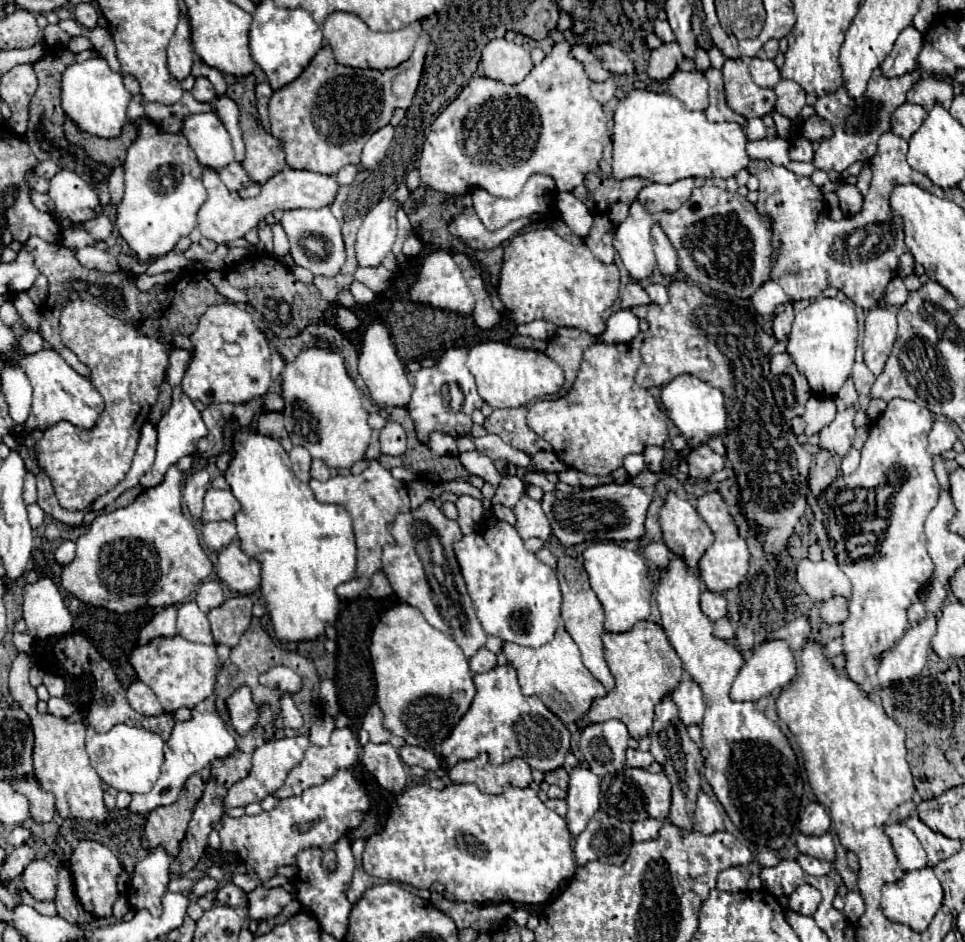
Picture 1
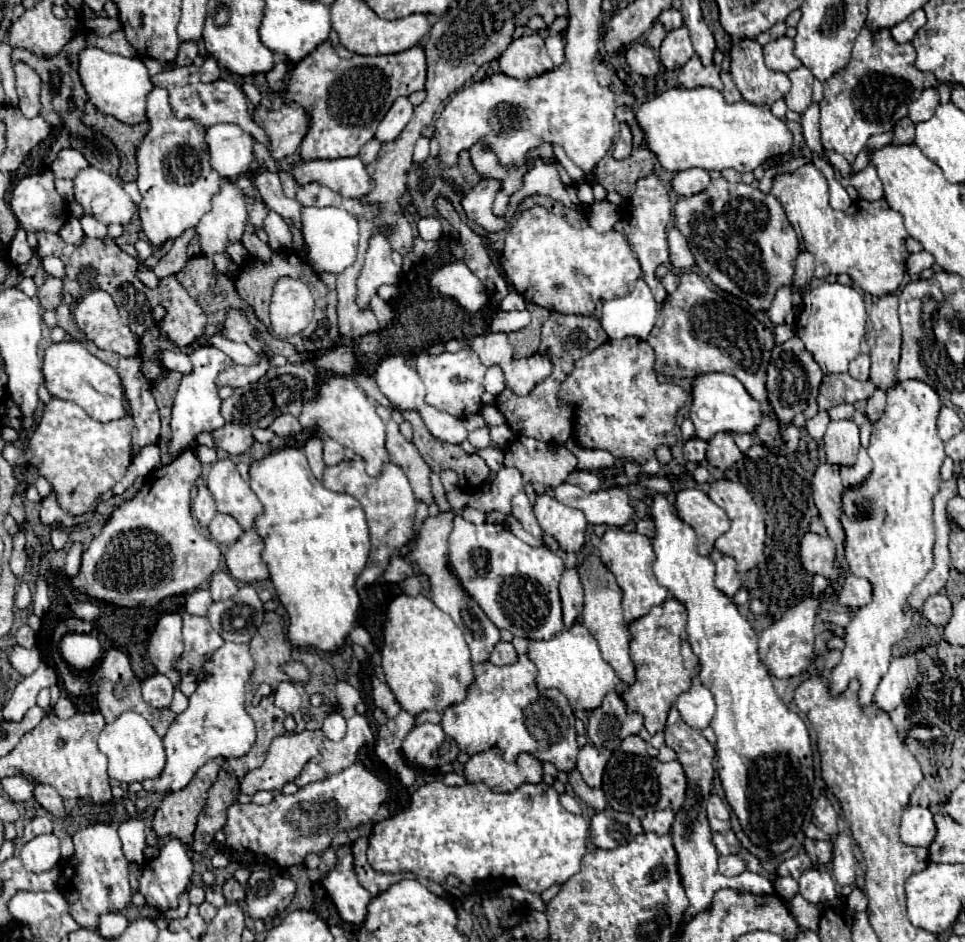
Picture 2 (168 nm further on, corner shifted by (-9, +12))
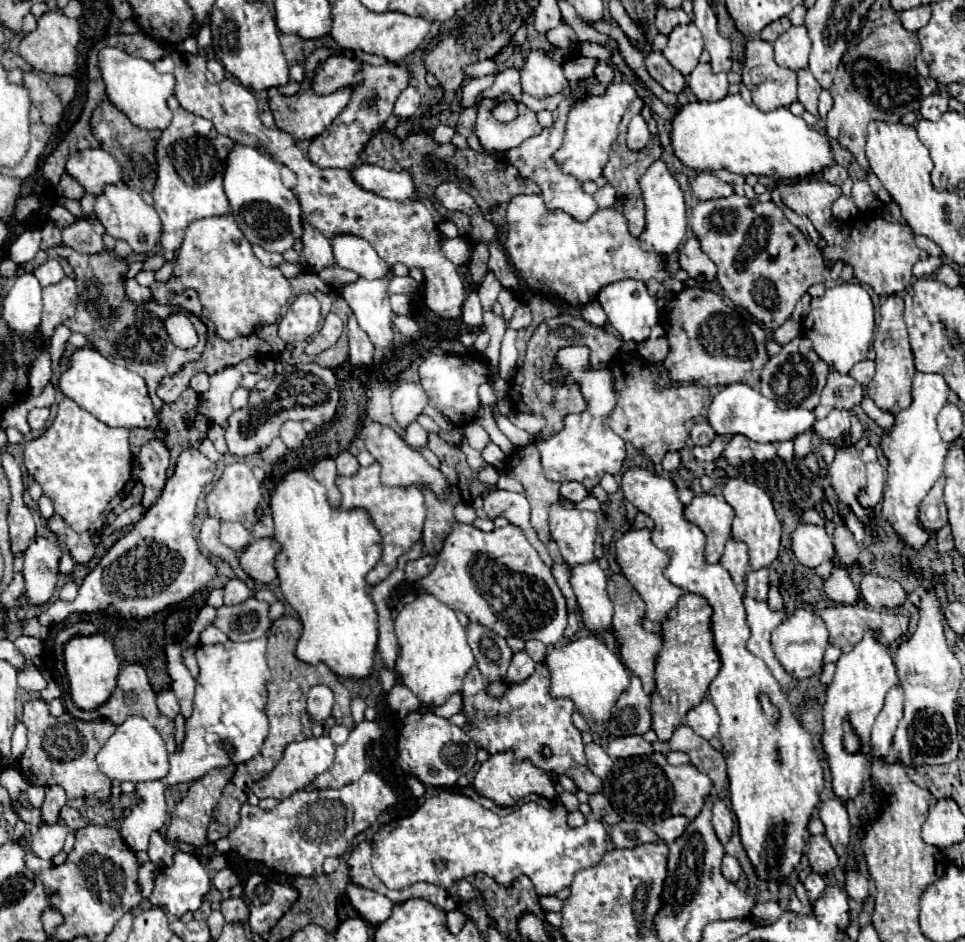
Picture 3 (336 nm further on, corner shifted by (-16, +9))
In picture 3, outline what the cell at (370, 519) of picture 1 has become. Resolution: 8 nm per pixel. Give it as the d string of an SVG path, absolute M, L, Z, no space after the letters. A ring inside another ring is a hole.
M374 463L370 467L362 467L356 475L352 477L338 477L336 485L342 493L342 507L346 509L346 505L360 505L362 509L366 509L376 525L376 529L382 535L382 559L378 561L378 565L366 575L366 581L370 585L378 585L380 581L384 581L394 569L396 569L396 561L400 555L404 555L416 541L420 541L422 537L422 527L424 527L424 519L426 519L426 507L424 507L424 497L422 491L416 487L408 487L408 489L396 489L396 487L386 487L380 483L380 465Z

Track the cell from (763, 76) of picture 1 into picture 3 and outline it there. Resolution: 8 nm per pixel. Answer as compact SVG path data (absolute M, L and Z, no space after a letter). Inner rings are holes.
M790 27L786 33L782 33L774 41L776 51L776 63L780 67L788 69L806 69L808 67L808 53L810 53L810 39L806 33L806 27Z

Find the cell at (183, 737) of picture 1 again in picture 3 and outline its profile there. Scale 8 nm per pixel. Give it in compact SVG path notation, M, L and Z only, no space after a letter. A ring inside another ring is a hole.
M266 637L246 641L246 643L226 641L226 643L218 643L218 645L200 645L196 651L196 657L198 657L198 665L200 665L200 675L196 677L194 711L192 711L192 717L186 721L186 739L184 739L182 747L176 749L174 755L170 755L170 771L162 779L166 787L196 781L216 767L226 767L230 763L238 765L238 763L250 761L260 751L260 747L268 735L266 683L270 679L270 669L266 663Z

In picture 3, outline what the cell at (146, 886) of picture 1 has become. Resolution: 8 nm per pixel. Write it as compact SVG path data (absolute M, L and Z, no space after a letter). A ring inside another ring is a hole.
M178 851L174 855L174 865L164 869L158 877L156 877L156 887L150 895L150 903L156 907L162 907L164 911L168 911L174 917L182 917L186 911L196 911L202 905L202 899L208 895L212 887L212 879L208 875L208 871L202 867L202 863L184 851Z

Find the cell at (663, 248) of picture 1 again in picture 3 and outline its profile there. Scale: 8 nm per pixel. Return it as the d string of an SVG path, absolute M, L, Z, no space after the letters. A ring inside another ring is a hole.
M690 237L680 249L680 267L694 279L712 283L716 279L716 263L700 249L700 241Z

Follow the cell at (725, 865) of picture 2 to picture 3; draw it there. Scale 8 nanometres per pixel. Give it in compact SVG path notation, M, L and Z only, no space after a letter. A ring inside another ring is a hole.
M724 855L724 859L722 859L722 875L724 875L728 881L736 883L736 881L740 879L740 873L742 873L742 869L740 869L736 857Z

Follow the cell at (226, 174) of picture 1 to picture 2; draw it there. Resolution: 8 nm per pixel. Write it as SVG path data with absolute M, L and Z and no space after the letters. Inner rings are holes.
M259 166L255 170L253 182L255 182L255 186L259 190L259 196L263 198L263 202L267 204L269 210L277 212L283 218L291 218L293 224L297 228L301 228L301 222L297 218L297 214L301 214L301 204L297 200L285 198L283 190L281 190L281 180L279 180L277 172L269 172L267 168Z

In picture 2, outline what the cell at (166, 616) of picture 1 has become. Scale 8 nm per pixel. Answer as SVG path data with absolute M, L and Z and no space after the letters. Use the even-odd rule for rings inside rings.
M177 612L161 616L159 622L155 624L155 630L147 644L147 656L151 658L151 662L155 664L155 668L161 674L169 676L169 680L173 684L179 684L179 680L181 680L179 674L173 670L173 662L183 652L181 626L183 626L183 618Z

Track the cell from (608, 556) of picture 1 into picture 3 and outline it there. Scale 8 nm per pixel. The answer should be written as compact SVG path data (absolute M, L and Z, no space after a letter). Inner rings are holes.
M638 529L638 531L628 531L622 539L616 541L616 559L622 567L624 577L628 577L628 581L634 585L634 589L640 593L640 597L646 603L646 617L644 617L644 629L652 631L652 633L660 633L660 625L662 621L668 617L668 611L672 607L676 607L682 589L672 585L666 577L664 577L664 569L670 561L668 553L658 549L652 539L650 539L650 531L648 529Z

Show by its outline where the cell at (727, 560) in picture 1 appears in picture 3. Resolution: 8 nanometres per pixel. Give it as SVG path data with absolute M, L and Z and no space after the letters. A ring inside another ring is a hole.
M739 478L730 479L724 485L722 495L732 505L732 509L736 511L736 517L734 517L734 523L732 523L732 537L736 537L736 539L740 539L748 545L750 567L752 569L770 567L770 563L778 557L780 535L782 535L782 525L776 517L770 495L755 482Z

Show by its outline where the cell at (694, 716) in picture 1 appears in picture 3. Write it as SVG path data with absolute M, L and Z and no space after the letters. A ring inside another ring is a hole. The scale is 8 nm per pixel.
M704 699L698 707L690 709L684 721L696 735L700 735L702 739L710 741L712 737L718 735L718 725L720 725L720 717L716 713L716 707L712 705L710 699Z

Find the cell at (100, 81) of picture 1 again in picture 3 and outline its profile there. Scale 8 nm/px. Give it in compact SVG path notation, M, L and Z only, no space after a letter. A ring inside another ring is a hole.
M104 47L100 51L100 69L102 69L102 79L106 83L108 99L120 111L124 111L136 127L164 131L170 125L172 111L168 109L166 101L174 93L176 85L176 79L170 73L158 73L150 61L132 57L116 47Z

